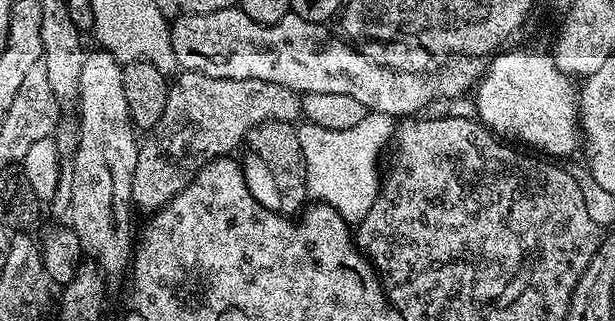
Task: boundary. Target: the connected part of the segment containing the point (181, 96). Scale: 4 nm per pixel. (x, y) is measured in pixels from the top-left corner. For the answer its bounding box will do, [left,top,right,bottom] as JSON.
[131,70,301,210]

